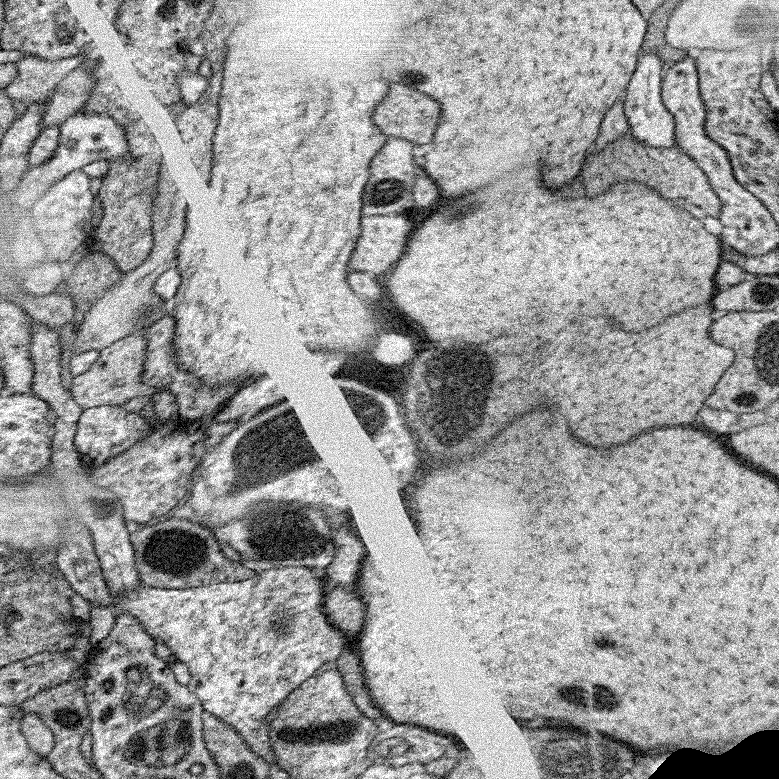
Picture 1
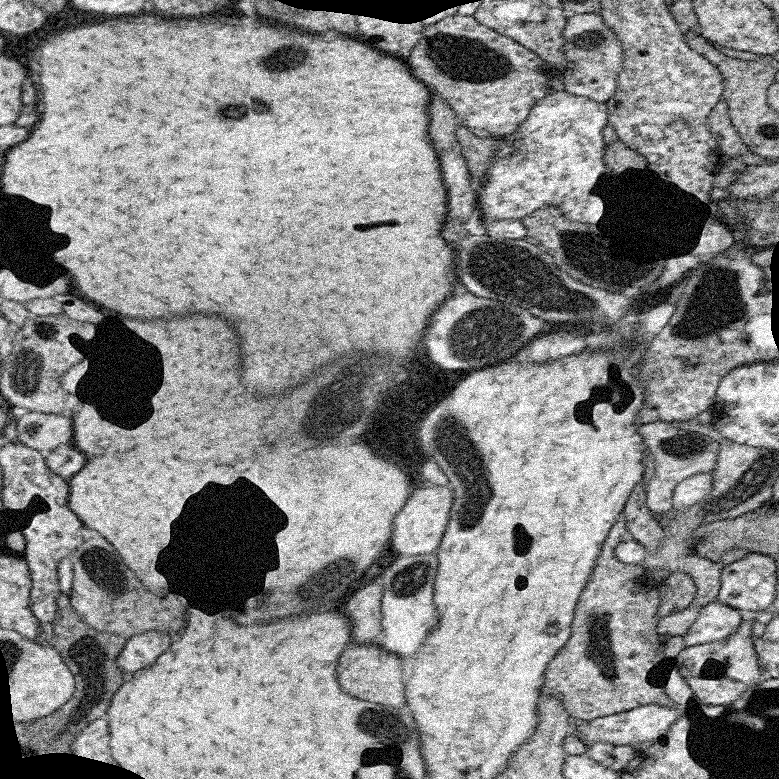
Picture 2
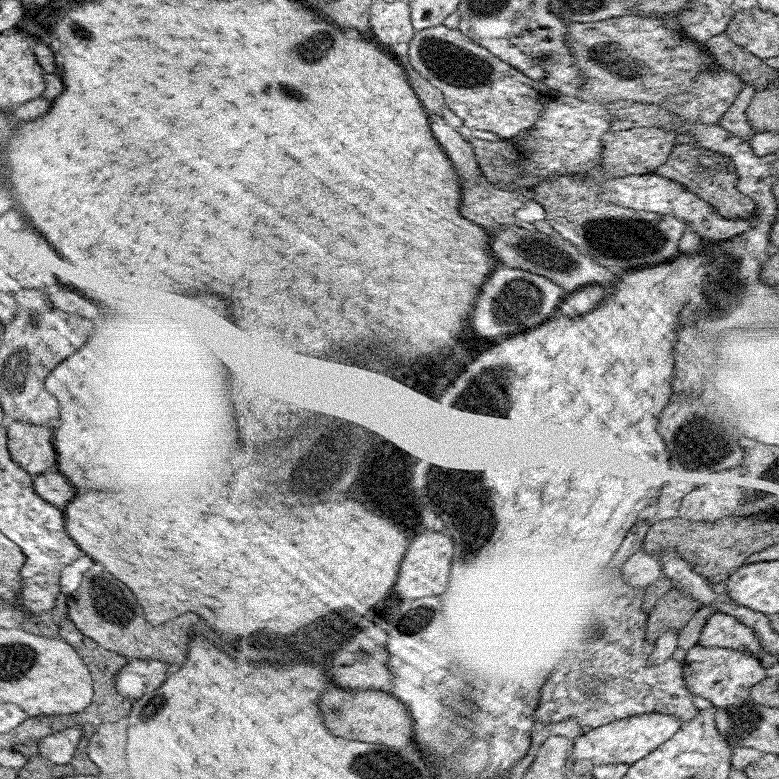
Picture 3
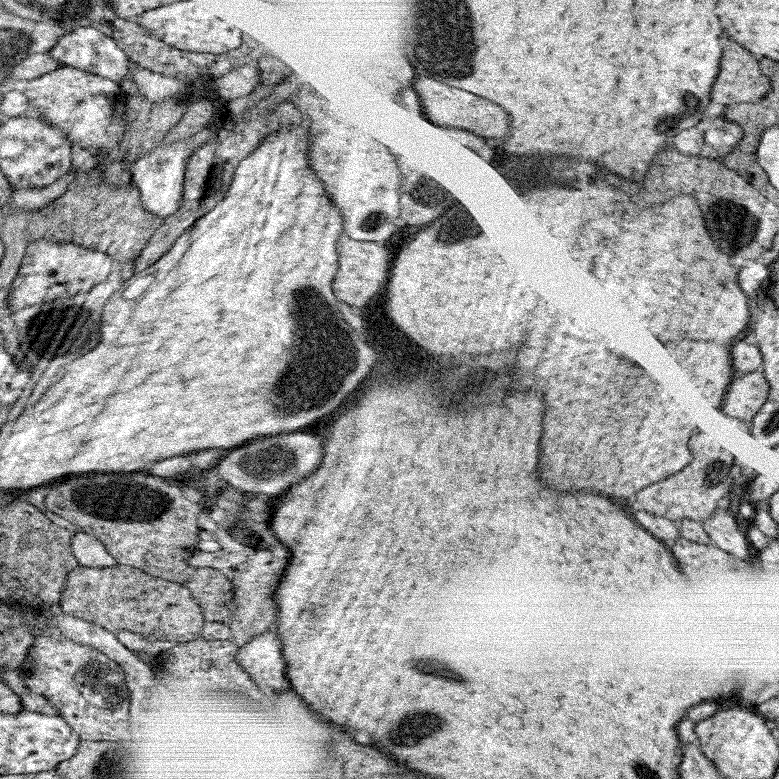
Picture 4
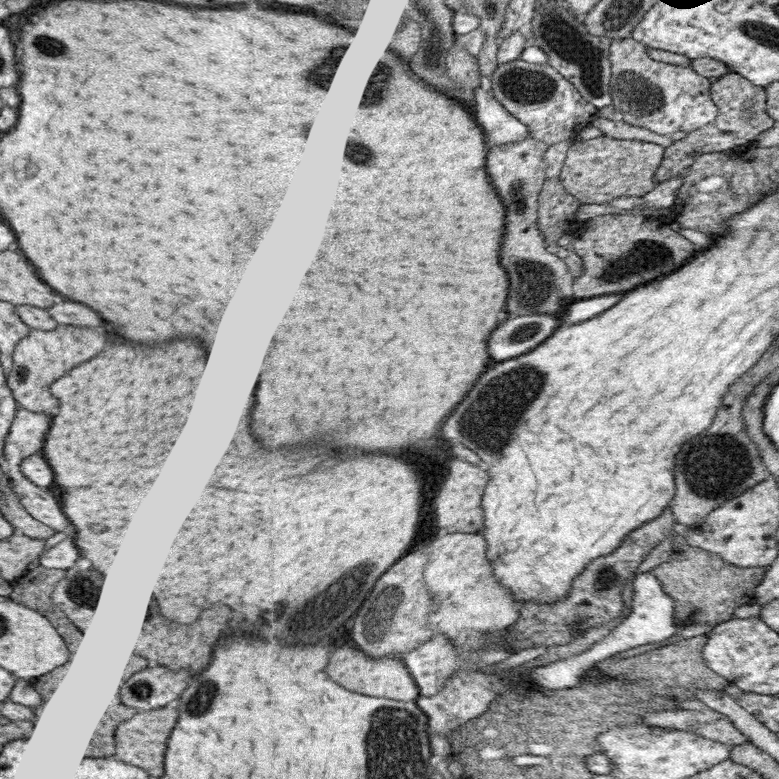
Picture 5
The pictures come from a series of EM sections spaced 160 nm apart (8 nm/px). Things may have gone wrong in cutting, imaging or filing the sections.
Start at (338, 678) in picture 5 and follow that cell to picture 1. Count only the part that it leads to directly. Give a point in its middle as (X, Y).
(406, 114)

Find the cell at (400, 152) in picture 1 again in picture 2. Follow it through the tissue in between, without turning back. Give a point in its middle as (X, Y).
(410, 614)

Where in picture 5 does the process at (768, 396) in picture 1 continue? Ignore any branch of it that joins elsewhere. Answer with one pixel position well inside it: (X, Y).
(40, 359)

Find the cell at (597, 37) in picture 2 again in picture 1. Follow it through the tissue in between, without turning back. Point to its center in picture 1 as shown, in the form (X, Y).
(241, 773)

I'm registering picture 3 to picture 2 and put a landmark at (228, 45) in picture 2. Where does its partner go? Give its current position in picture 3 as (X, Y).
(256, 24)

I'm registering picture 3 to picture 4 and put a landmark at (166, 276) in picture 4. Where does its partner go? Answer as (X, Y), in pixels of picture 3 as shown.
(629, 509)

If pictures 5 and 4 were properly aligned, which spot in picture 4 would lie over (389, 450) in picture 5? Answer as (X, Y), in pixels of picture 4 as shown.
(417, 347)

